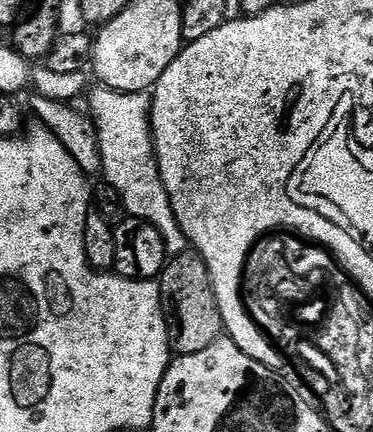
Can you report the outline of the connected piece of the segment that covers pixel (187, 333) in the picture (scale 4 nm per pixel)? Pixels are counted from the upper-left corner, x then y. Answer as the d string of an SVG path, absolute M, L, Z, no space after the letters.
M187 251L171 256L166 268L160 274L162 287L162 314L166 317L166 330L170 336L173 352L178 355L196 355L196 351L204 351L204 347L212 347L218 338L223 336L224 326L220 307L216 303L216 291L212 287L210 272L206 261L196 251Z

